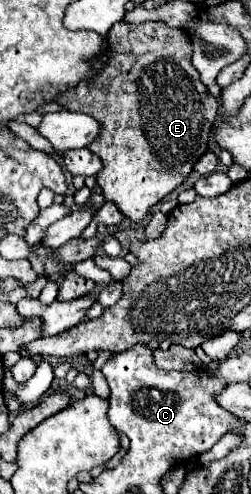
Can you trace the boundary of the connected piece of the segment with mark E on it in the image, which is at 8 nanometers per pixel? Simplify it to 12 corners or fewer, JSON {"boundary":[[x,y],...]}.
{"boundary":[[120,21],[92,81],[106,201],[140,223],[206,153],[218,99],[192,43]]}

